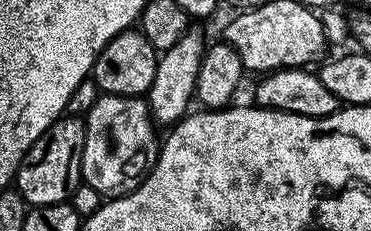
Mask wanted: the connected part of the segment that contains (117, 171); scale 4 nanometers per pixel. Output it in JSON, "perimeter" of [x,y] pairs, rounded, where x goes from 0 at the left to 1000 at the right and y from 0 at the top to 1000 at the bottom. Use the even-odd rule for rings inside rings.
{"perimeter":[[[264,411],[245,476],[226,489],[229,610],[218,771],[286,853],[337,848],[402,758],[429,654],[426,558],[402,455],[375,416]]]}

